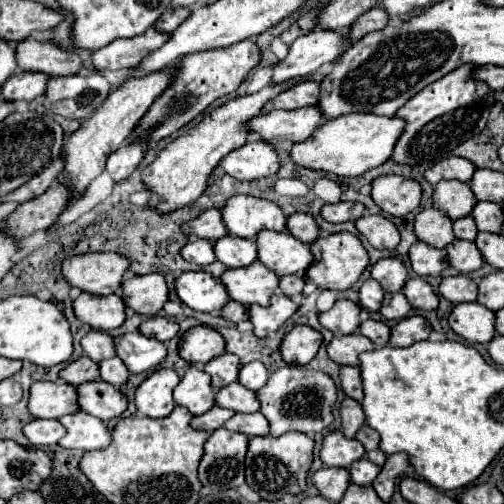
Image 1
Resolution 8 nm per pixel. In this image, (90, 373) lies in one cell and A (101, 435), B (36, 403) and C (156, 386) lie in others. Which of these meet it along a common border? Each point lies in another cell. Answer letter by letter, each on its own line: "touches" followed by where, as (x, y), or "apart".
A: apart
B: touches (68, 383)
C: apart

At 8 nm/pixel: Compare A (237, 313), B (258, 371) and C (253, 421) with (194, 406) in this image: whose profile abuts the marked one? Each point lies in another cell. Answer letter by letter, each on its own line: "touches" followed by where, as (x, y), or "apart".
A: apart
B: apart
C: apart

